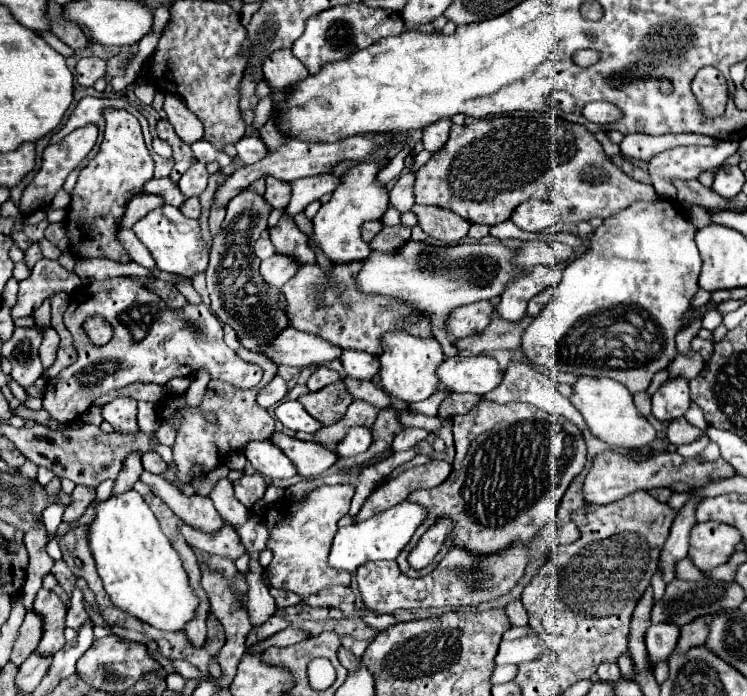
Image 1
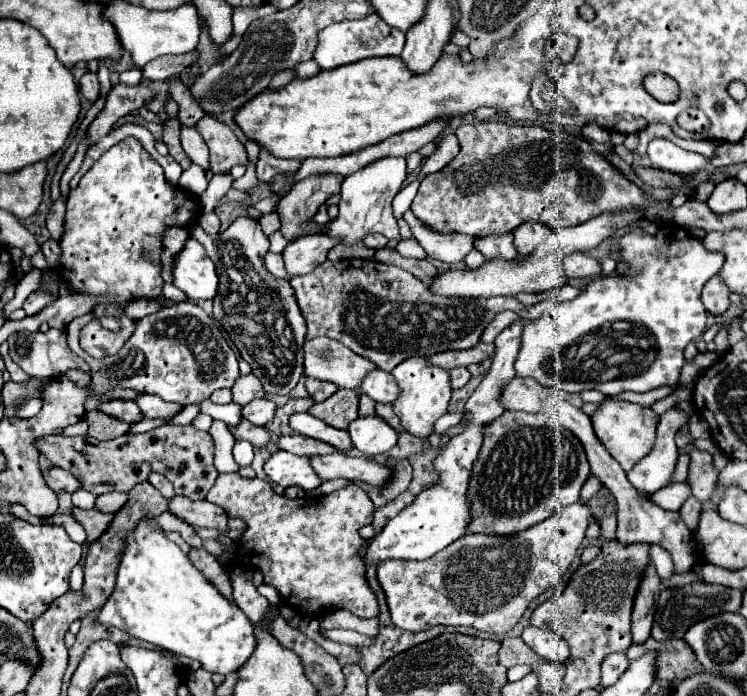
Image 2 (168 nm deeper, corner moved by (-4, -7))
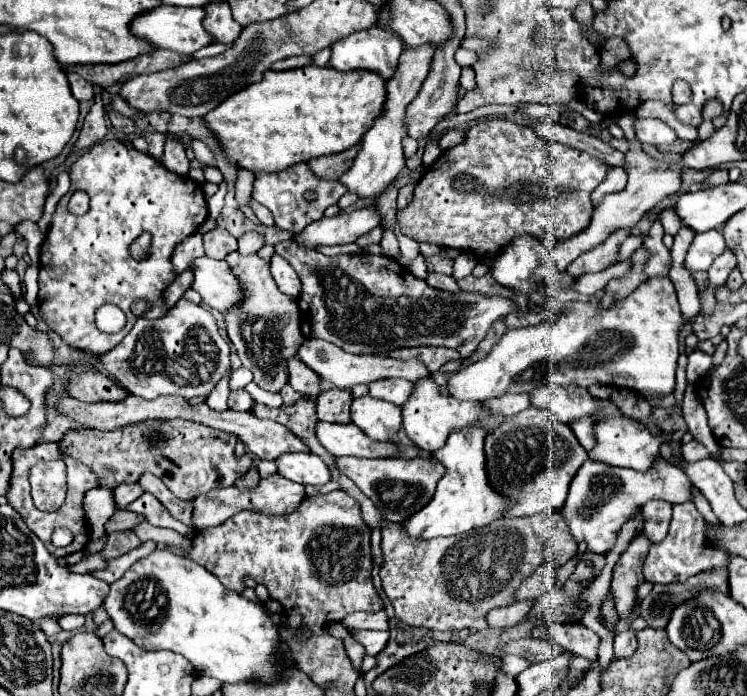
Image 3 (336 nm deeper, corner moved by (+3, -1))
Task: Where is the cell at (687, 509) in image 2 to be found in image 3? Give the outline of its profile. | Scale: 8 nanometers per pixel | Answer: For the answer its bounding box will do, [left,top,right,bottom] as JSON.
[643,503,727,585]

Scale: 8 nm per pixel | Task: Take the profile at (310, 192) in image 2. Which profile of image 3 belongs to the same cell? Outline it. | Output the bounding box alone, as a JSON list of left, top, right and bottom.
[309,143,361,181]

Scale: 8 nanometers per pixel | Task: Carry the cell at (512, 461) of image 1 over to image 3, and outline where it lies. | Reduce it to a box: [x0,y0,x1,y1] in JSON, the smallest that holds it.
[485,407,587,517]

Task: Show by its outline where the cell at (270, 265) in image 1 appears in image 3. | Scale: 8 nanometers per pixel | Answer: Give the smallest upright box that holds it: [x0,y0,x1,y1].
[293,205,383,247]

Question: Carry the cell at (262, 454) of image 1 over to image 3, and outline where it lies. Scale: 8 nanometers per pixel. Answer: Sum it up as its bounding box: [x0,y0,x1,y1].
[277,453,331,485]

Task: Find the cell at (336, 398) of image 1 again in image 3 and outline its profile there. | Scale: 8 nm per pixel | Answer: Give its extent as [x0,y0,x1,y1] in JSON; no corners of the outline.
[315,387,351,423]

